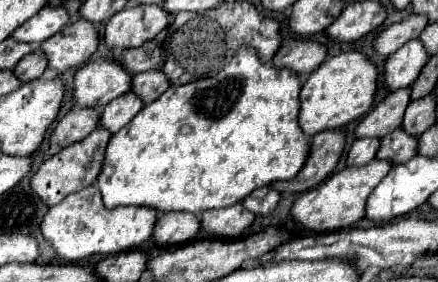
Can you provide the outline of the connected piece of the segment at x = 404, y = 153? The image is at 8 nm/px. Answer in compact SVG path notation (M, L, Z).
M401 127L387 137L381 139L381 147L377 151L377 159L389 159L395 165L407 163L413 155L417 155L419 137L405 133Z

